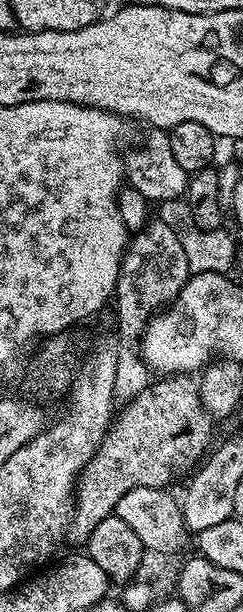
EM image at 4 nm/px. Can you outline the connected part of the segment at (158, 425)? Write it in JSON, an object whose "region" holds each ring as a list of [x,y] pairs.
{"region":[[[186,373],[167,375],[159,380],[159,383],[151,382],[122,407],[123,411],[121,408],[113,416],[96,453],[78,474],[76,510],[68,535],[79,545],[89,540],[92,529],[96,529],[100,521],[114,514],[114,507],[128,489],[162,487],[170,475],[185,467],[193,468],[203,458],[202,453],[210,443],[212,418],[201,405],[197,382]]]}

